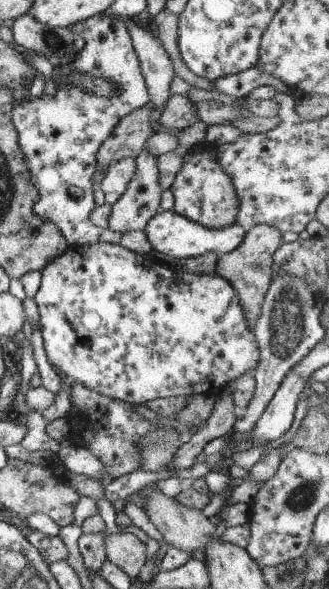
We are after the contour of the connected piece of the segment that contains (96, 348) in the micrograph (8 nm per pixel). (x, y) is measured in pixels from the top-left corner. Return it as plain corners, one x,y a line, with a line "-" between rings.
94,243
88,246
69,248
62,255
48,263
41,271
39,289
34,295
34,303
38,308
38,323
42,333
44,351
48,363
54,365
65,376
70,376
72,382
80,382
86,388
119,400
132,406
145,406
150,401
159,398
206,394
218,396
224,387
232,380
253,372
259,363
259,348
257,347
253,331
247,327
242,307
233,288
215,273
192,274
182,272
173,265
167,265
150,256
134,254
117,244

